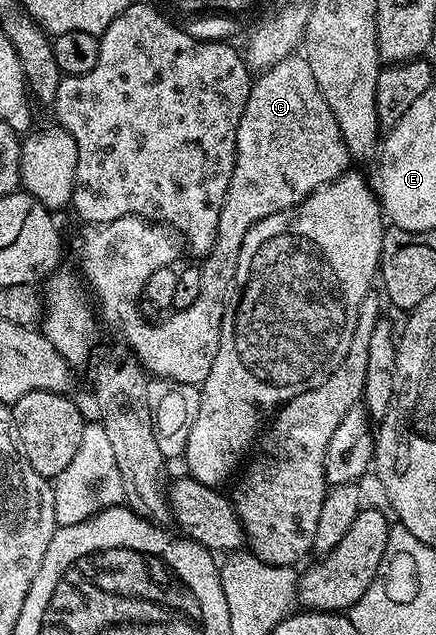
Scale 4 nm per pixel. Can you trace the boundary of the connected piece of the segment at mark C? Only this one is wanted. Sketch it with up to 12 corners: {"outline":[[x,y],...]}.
{"outline":[[306,57],[252,81],[192,306],[233,300],[253,224],[349,155]]}

